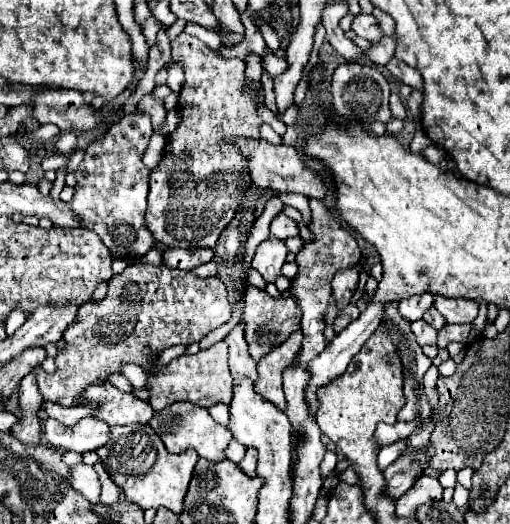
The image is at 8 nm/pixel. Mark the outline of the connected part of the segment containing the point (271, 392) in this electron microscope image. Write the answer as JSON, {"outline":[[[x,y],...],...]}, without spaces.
{"outline":[[[295,331],[293,335],[289,335],[285,343],[281,343],[281,347],[275,347],[257,365],[261,379],[255,383],[255,391],[281,411],[287,409],[287,401],[283,395],[283,371],[293,367],[301,351],[301,341],[303,341],[303,333]]]}

